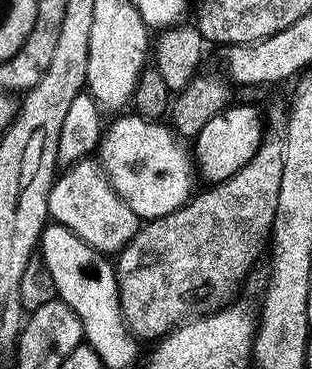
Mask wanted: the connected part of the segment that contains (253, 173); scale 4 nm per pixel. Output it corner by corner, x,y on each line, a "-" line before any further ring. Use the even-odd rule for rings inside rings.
267,136
263,140
262,146
256,151
256,155
252,155
252,159
248,159
248,163
244,163
244,167
240,167
240,171
236,171
236,175
226,178
225,181
211,184
207,188
210,189
207,193
200,194
201,192
199,192
197,195
191,196
190,200
181,209
172,211
167,217
157,217
154,221
147,221
139,228
135,237
126,244
122,252
117,254
116,257
118,298
122,308
122,320
126,322
127,329
129,329
135,339
142,343
145,343
145,341
150,341
149,343
157,342
165,337
171,329
183,324
191,315
197,314
199,310
214,311
219,307
231,304
235,300
234,292
237,291
238,284
242,281
242,276
257,263
258,256
262,253
262,244
265,241
267,244
268,238
271,236
276,207
280,199
280,178
282,172
284,172
284,140
281,136

